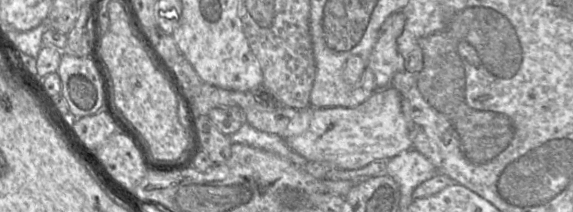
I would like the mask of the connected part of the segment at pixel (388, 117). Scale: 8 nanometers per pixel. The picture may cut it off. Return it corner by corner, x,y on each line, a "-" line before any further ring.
391,86
381,90
376,90
369,99
367,99
364,103
354,108
345,108
345,107
313,108
312,107
312,117
308,129
300,135
287,137
285,138
285,140
287,145
293,151
298,153
302,157
304,157
308,162
328,161
333,163
336,169
343,169
343,170
359,169
377,160
389,160
395,157
396,155
400,154
401,152
404,152
412,148
412,141
410,138
410,131
409,131
409,122
406,120
402,110
401,95
395,88

